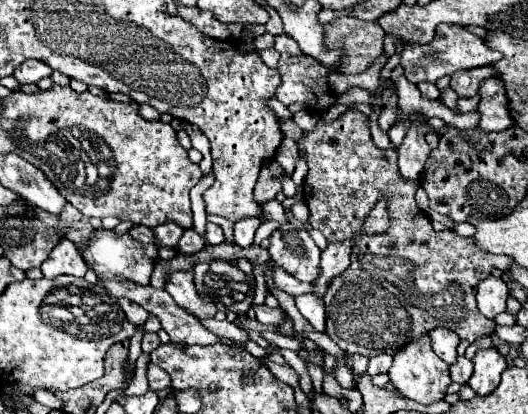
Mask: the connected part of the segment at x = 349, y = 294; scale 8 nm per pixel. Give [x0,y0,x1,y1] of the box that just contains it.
[300,110,512,356]

